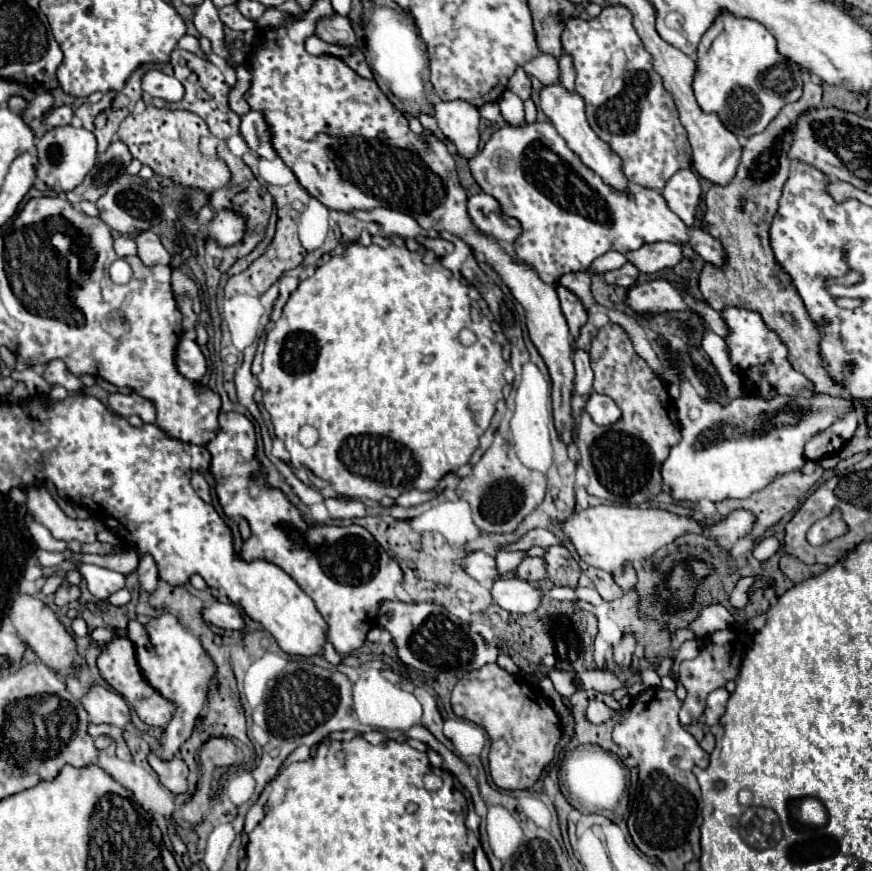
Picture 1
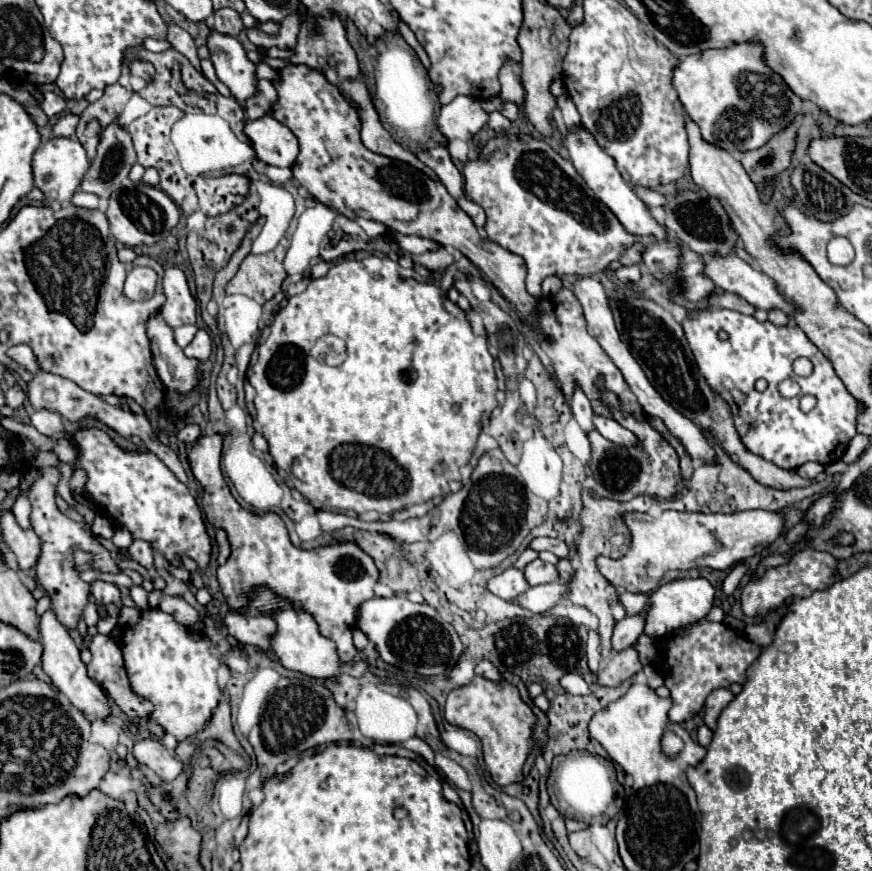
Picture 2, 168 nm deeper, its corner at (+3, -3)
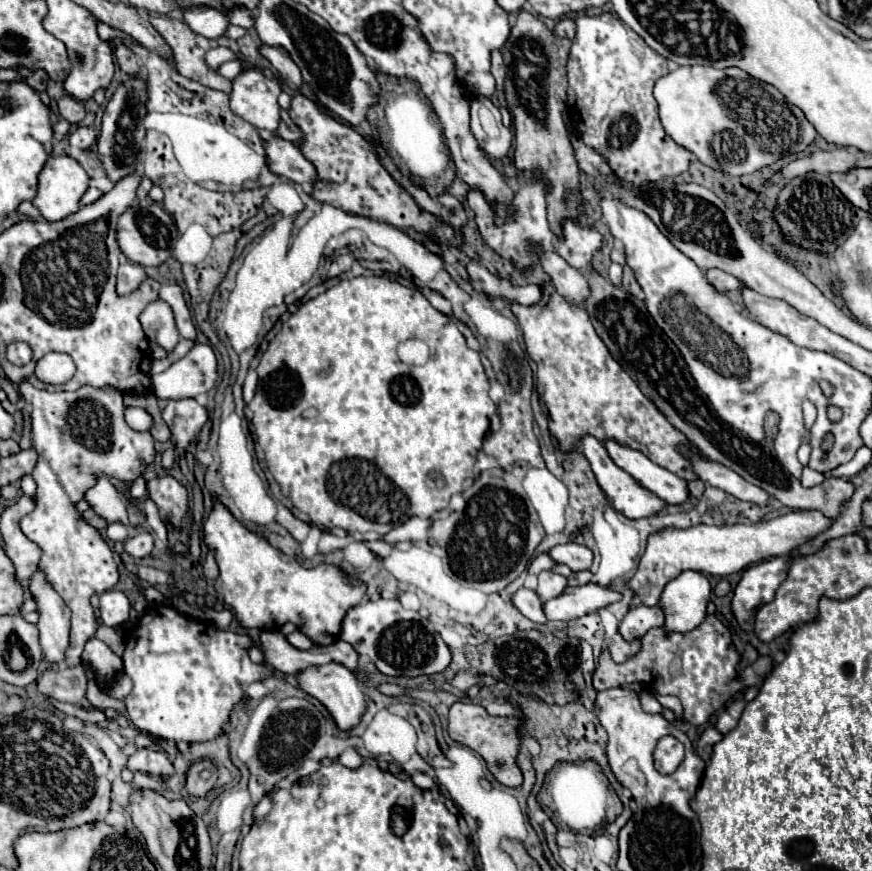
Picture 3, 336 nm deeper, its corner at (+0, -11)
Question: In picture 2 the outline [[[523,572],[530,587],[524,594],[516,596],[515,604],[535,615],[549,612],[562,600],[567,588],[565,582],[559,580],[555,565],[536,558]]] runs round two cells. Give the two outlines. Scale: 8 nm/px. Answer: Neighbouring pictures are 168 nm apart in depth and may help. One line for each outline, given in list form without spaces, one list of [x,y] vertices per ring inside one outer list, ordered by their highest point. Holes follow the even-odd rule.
[[[539,558],[526,565],[524,578],[530,586],[543,585],[543,583],[559,582],[559,574],[555,565],[546,563]]]
[[[563,581],[530,586],[524,594],[516,596],[515,604],[528,609],[533,615],[545,614],[562,600],[567,591]]]

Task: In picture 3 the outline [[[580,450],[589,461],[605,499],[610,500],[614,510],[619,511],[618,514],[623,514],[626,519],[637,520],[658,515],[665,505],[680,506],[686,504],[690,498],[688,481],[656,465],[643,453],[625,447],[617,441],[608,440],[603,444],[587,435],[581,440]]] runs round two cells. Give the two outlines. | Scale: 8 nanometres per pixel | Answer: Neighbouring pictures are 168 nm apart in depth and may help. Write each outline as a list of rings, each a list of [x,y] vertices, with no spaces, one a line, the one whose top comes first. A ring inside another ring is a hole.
[[[587,435],[581,440],[580,450],[589,461],[593,474],[595,474],[595,480],[597,480],[601,492],[604,493],[605,499],[610,500],[614,510],[619,511],[618,514],[623,514],[629,520],[637,520],[651,517],[651,515],[658,515],[666,507],[666,503],[660,497],[657,497],[655,493],[635,481],[629,473],[615,465],[613,459],[607,453],[605,444],[597,441],[591,435]]]
[[[608,440],[605,448],[617,467],[655,493],[666,505],[680,506],[687,503],[690,498],[688,481],[656,465],[643,453],[625,447],[617,441]]]

